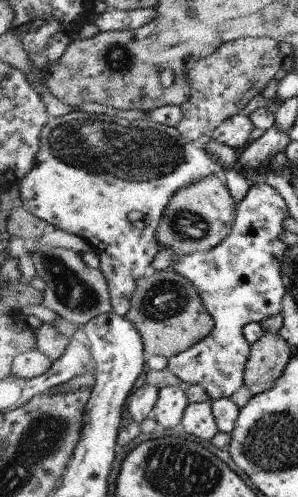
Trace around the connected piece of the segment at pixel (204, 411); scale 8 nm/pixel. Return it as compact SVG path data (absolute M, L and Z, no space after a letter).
M213 400L192 403L184 416L185 432L195 434L202 440L214 440L220 432L219 422L215 415Z

